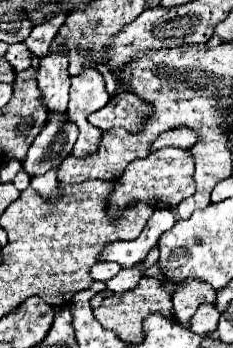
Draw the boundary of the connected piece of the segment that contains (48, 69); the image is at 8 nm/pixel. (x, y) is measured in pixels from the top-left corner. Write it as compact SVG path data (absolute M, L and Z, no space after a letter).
M52 51L40 59L38 67L38 89L44 95L50 113L64 113L68 105L68 57L64 51Z

